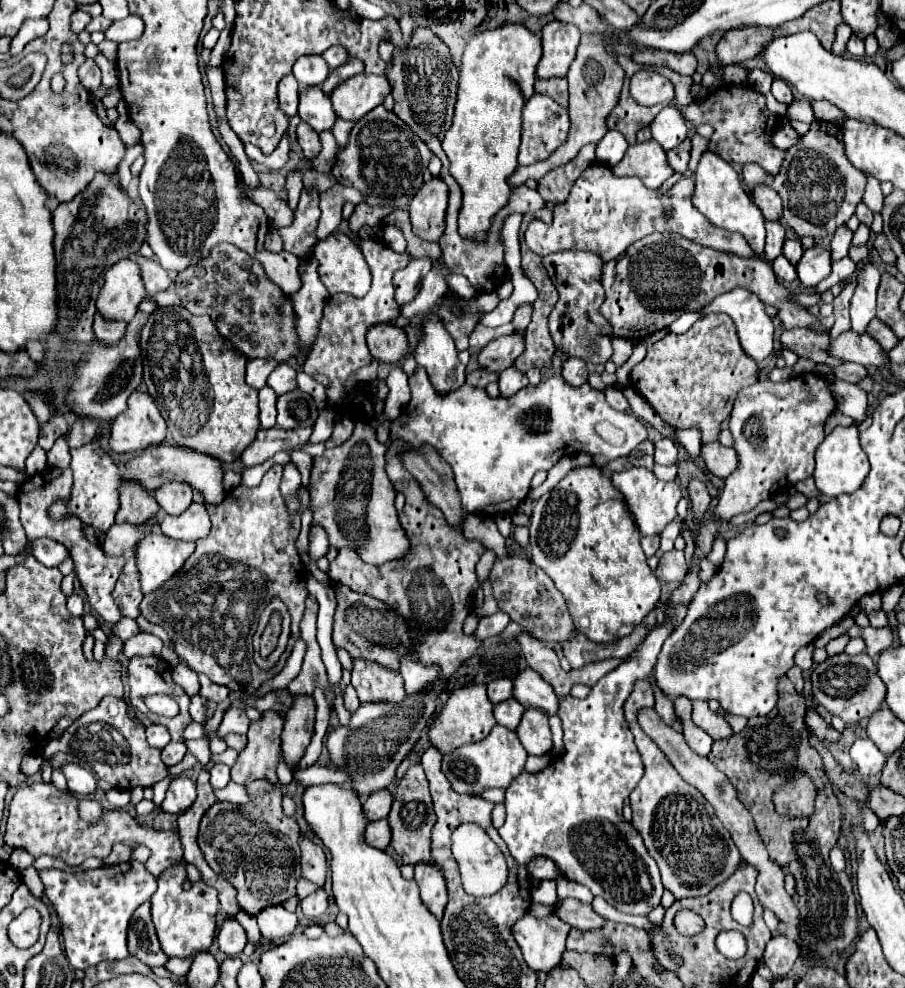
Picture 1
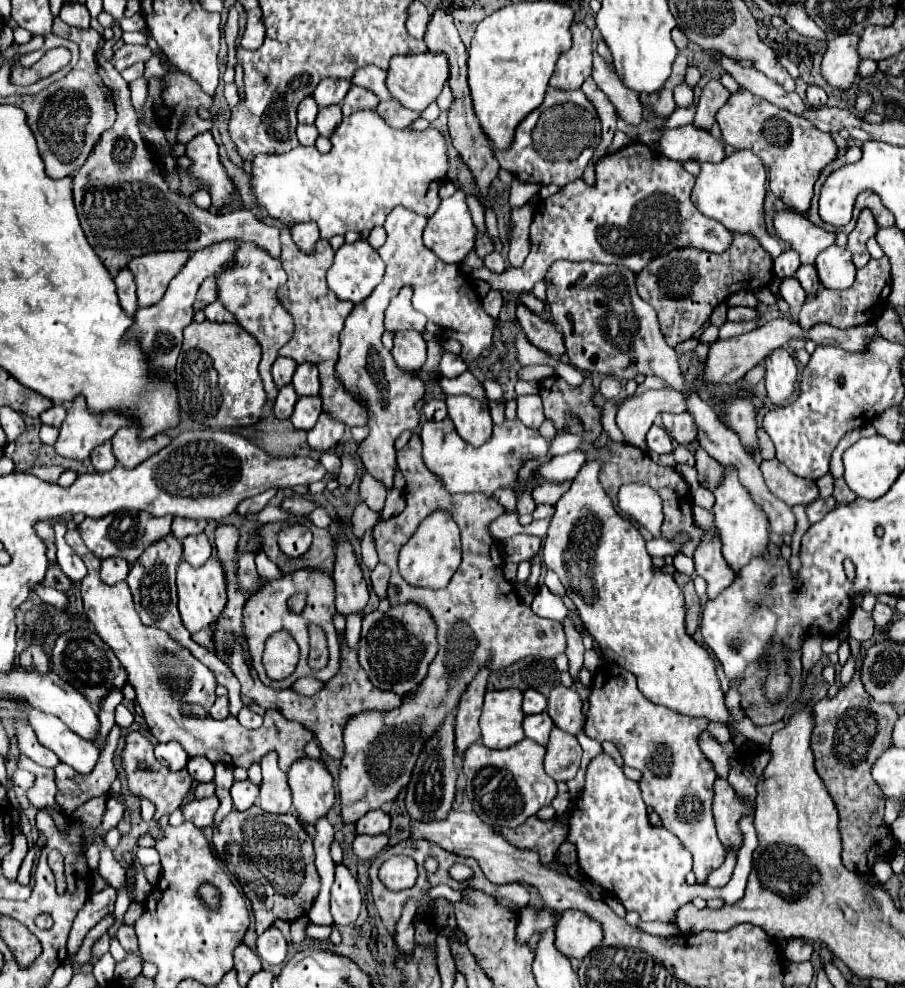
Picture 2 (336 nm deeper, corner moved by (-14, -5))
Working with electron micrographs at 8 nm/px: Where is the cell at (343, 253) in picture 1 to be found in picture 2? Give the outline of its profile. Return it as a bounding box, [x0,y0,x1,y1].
[328,239,384,305]

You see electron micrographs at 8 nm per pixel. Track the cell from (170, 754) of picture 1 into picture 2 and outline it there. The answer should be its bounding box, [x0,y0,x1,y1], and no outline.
[186,757,214,783]

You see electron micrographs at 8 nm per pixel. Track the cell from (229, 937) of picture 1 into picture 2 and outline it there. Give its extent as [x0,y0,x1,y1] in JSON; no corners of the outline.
[256,927,288,965]

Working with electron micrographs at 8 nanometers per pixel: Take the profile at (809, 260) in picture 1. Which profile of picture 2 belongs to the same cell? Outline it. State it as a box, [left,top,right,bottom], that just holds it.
[816,245,856,289]

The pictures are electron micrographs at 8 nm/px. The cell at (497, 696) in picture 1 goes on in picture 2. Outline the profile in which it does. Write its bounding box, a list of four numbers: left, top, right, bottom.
[524,691,546,715]

